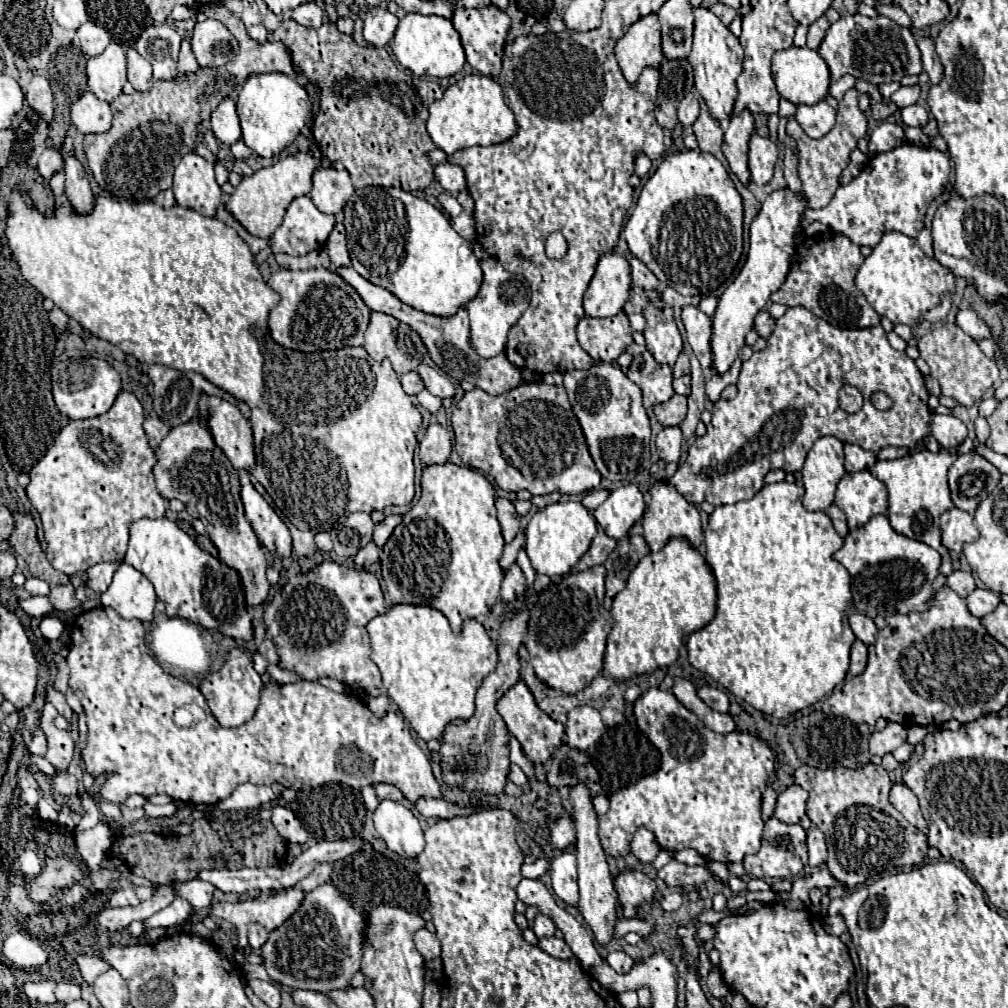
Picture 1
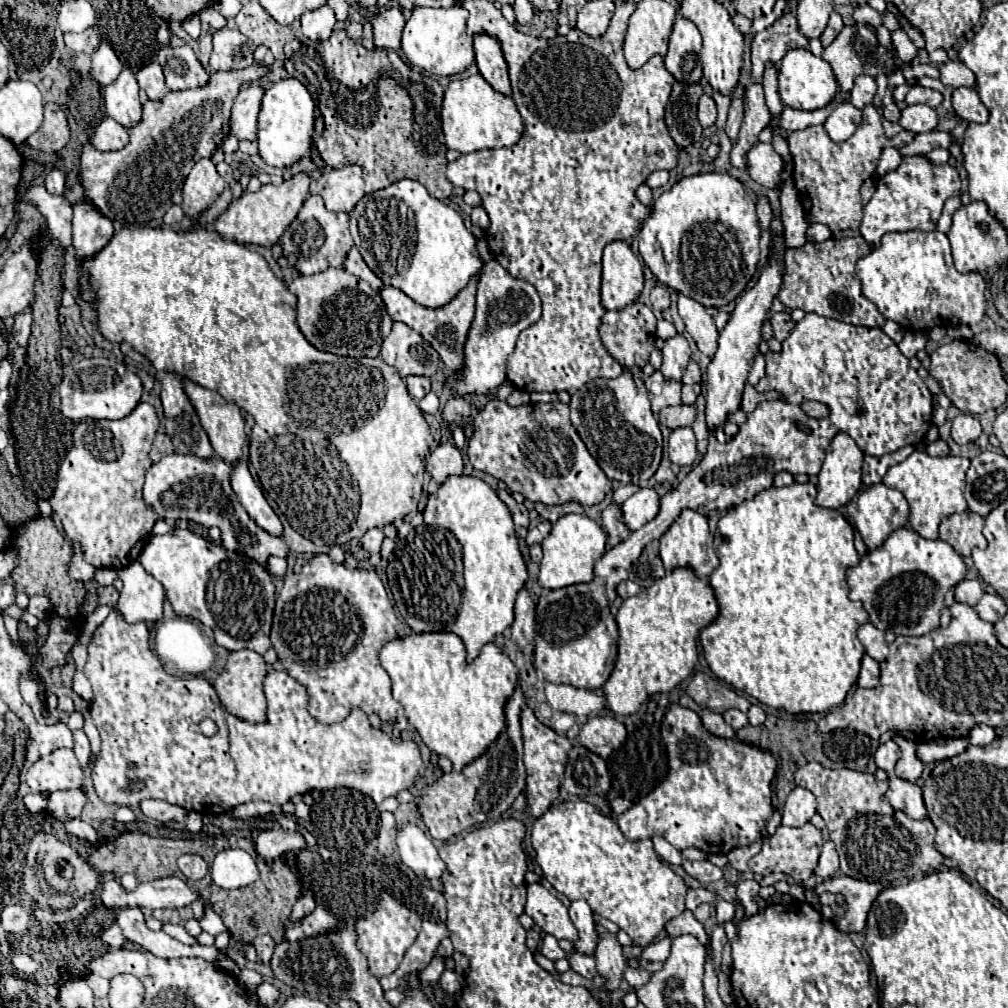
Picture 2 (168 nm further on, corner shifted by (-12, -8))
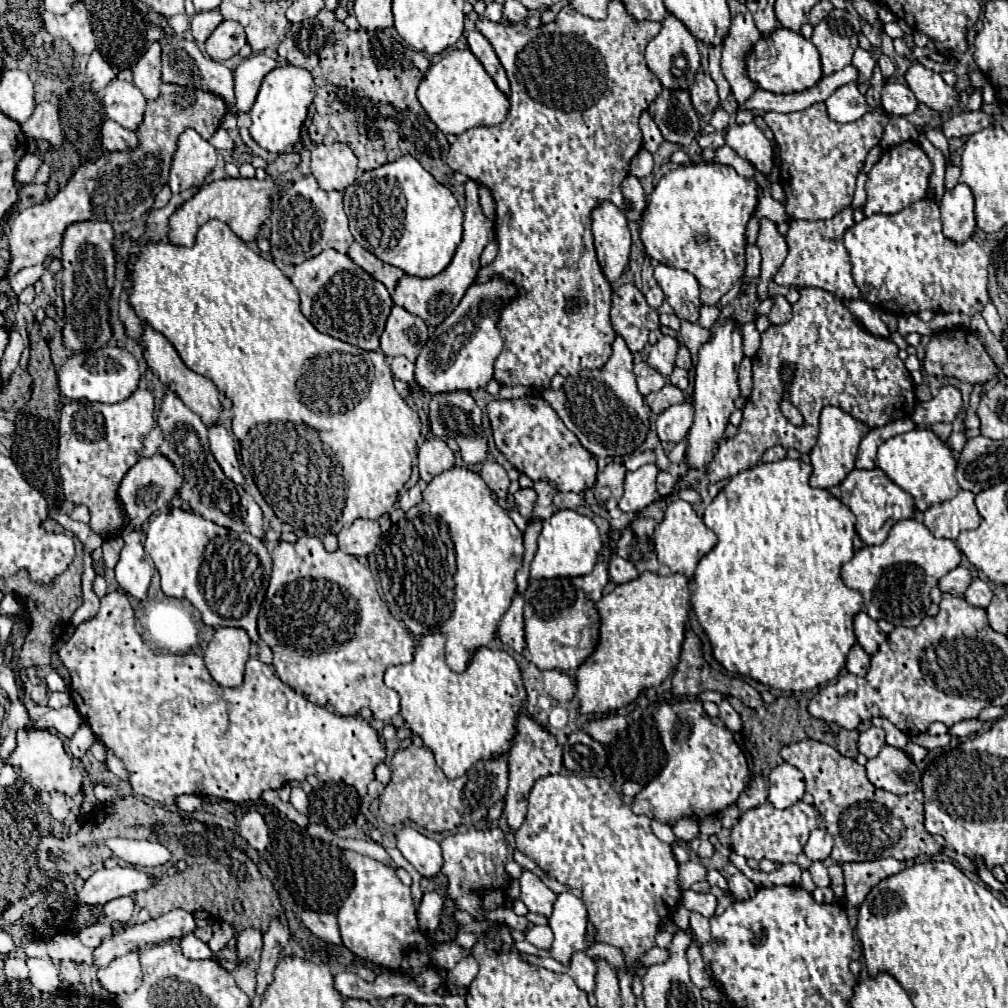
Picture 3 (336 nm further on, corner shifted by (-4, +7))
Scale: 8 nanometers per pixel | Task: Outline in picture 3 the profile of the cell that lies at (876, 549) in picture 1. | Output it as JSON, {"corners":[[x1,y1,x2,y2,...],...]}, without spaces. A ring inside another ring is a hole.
{"corners":[[900,520,892,526,880,546,864,546,842,566,842,580,856,588,864,598,864,610,874,620,886,620,894,626,918,626,930,608,930,590,938,580,960,564,962,552,952,540,936,538,916,520]]}

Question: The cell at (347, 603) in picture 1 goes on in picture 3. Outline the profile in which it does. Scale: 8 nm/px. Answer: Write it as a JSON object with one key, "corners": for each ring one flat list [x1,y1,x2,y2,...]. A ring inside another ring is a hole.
{"corners":[[308,534,300,536,294,544,280,542,272,552,272,560,274,568,258,616,258,634,272,648,272,664,280,680,312,704,330,704,342,716,354,716,368,706,376,720,390,722,392,716,400,712,400,698,382,682,382,676,390,664,406,664,412,660,414,636,382,602,370,568,340,550,326,552,322,540]]}

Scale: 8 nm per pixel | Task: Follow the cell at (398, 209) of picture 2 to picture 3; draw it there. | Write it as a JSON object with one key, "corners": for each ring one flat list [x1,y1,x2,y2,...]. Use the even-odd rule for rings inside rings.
{"corners":[[410,154,402,156,396,162,384,164,380,168,374,168,370,172,364,172,354,184,350,184,344,190,344,210,350,218,350,232,354,240,368,252,372,252,376,258,380,258,386,264,392,264,400,268,408,276,418,278,432,278,440,274,452,260,460,240,462,240,462,218,464,212,458,206,458,200,454,194,436,182,416,158]]}

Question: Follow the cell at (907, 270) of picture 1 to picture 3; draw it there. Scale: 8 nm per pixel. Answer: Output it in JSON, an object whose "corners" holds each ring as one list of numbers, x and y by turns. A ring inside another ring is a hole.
{"corners":[[932,198,914,202,912,206,896,212,896,214,874,214,864,218,860,224,854,224,844,232,844,246,850,254,852,276,856,286,862,292,862,298,876,306,878,310,892,312,896,316,902,314,918,314,922,310,932,312,962,312,976,314,982,312,984,304,990,302,988,296,988,254,978,246,974,238,964,242,962,246,954,244,942,234,940,210]]}

